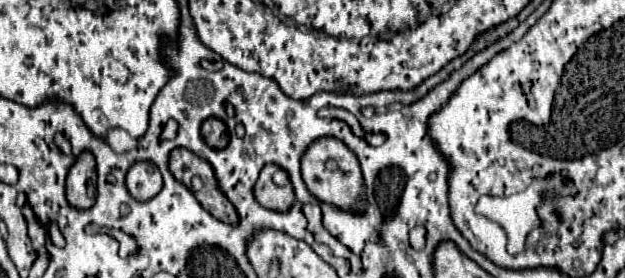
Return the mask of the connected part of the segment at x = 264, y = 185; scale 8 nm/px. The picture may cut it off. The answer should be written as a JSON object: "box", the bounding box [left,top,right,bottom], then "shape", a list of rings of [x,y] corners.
{"box":[254,164,294,212],"shape":[[[266,164],[262,168],[260,178],[258,178],[256,186],[254,186],[254,196],[268,210],[288,212],[292,208],[292,202],[294,202],[294,188],[292,188],[292,184],[286,184],[284,188],[278,188],[272,182],[272,174],[276,170],[278,170],[276,164]]]}

